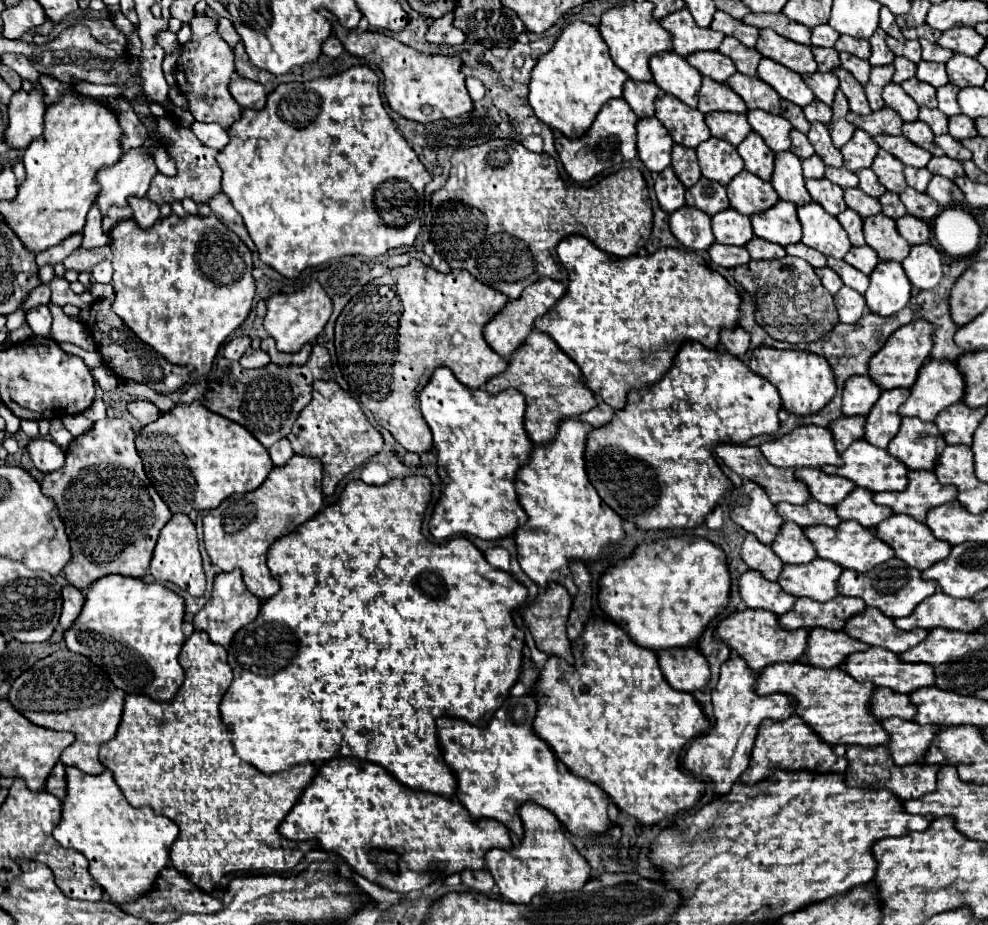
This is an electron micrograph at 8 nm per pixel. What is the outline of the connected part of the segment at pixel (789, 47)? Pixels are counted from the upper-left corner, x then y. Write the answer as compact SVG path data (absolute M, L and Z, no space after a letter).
M769 28L761 30L755 48L761 52L761 56L771 58L797 74L817 72L817 62L813 60L809 46L801 46L793 40L787 40L777 32L771 32Z

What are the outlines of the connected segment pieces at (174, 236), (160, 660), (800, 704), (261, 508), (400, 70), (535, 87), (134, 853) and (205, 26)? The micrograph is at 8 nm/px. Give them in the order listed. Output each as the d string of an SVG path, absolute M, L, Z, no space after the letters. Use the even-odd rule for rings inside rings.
M171 214L159 218L151 228L143 230L133 218L121 220L111 232L113 250L113 288L115 304L113 312L133 328L133 332L159 354L173 364L193 366L199 374L211 370L213 358L227 336L243 324L249 316L255 296L255 280L251 276L253 256L245 242L229 230L215 216L193 216L179 218Z
M111 574L89 584L83 610L75 624L63 632L63 638L71 652L83 654L103 668L123 692L147 694L157 702L169 702L185 680L177 660L185 642L181 632L183 614L183 598L161 584Z
M799 662L771 664L763 668L755 680L755 692L759 696L775 694L775 692L793 696L797 704L795 716L801 716L801 720L805 720L805 724L811 726L811 730L819 734L821 740L829 746L837 746L837 744L879 746L889 742L889 734L881 728L879 720L873 718L869 710L873 688L875 688L873 684L853 680L841 668L823 670L809 664L799 664Z
M293 454L285 466L273 466L265 482L245 494L233 494L221 506L209 510L203 518L203 542L211 562L231 572L239 568L245 576L245 586L259 598L267 600L279 592L279 582L267 568L267 550L283 534L297 530L305 520L311 520L323 508L321 492L321 460Z
M331 16L329 20L333 24L335 36L343 42L349 54L379 64L383 72L385 98L391 110L395 110L403 118L427 124L441 118L455 118L473 110L473 100L469 98L469 92L465 88L465 76L461 72L463 62L459 56L419 54L411 46L405 46L381 32L349 30L349 28L343 28L335 16Z
M575 20L563 30L553 48L537 60L529 84L529 104L535 116L551 130L559 130L567 138L579 138L589 130L607 100L621 98L627 78L613 64L599 30L593 24Z
M65 768L65 780L67 796L53 838L63 848L73 848L89 860L91 876L113 902L131 902L151 892L159 870L169 864L169 846L179 836L177 824L155 814L153 808L131 806L109 770L93 776L77 768Z
M195 16L191 20L191 30L193 30L193 36L187 44L183 44L181 54L177 58L177 66L175 66L177 84L181 92L187 96L191 114L197 122L217 122L225 130L229 130L229 126L237 122L241 116L239 104L229 94L229 80L231 80L231 74L235 72L233 50L221 40L215 18Z

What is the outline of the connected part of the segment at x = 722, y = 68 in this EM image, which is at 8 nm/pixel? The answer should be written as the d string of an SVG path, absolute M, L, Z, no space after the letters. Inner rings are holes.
M695 52L687 56L687 62L693 68L697 68L703 76L713 78L715 82L721 82L721 84L737 72L735 64L721 52Z

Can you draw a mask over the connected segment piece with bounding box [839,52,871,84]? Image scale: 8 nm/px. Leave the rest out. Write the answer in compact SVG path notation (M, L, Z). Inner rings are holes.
M841 52L839 56L841 56L841 66L843 66L847 72L851 72L851 74L853 74L853 76L855 76L855 78L861 82L861 84L867 84L871 64L869 64L867 60L855 58L855 56L847 54L847 52Z

